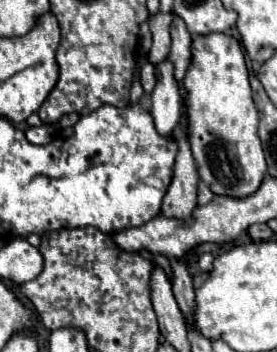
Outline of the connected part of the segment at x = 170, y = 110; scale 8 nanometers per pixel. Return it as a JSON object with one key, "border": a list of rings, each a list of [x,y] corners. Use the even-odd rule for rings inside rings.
{"border":[[[169,58],[155,64],[157,84],[151,92],[151,116],[155,118],[157,132],[163,136],[169,136],[181,120],[181,94],[173,72],[173,62]]]}

